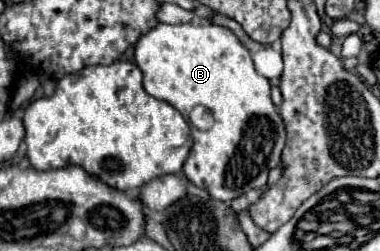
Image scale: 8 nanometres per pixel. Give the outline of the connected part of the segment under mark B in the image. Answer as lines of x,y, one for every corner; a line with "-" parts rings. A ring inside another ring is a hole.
158,24
144,34
134,48
134,60
144,72
144,88
150,96
174,106
184,118
188,118
188,122
190,113
196,108
205,107
213,117
208,129
198,129
189,122
193,146
188,160
184,162
186,178
222,202
230,202
252,188
264,186
268,182
268,172
280,164
286,130
278,108
270,100
270,82
254,70
250,52
242,46
242,42
228,28
216,24

